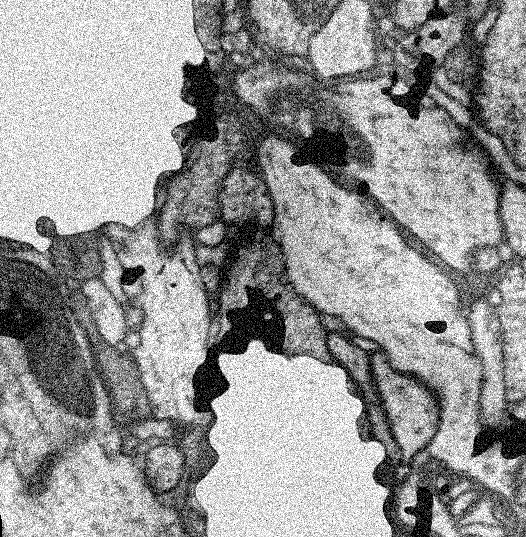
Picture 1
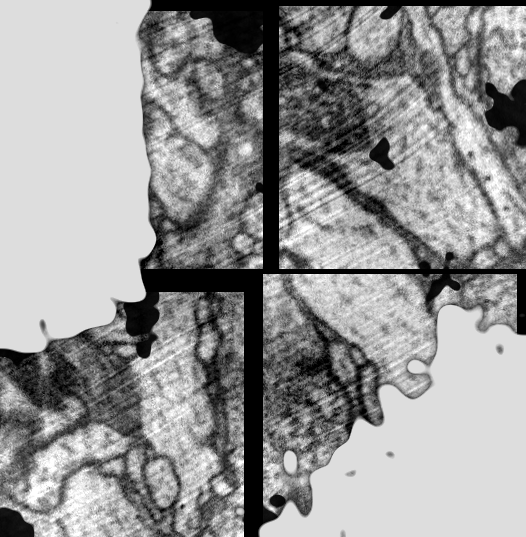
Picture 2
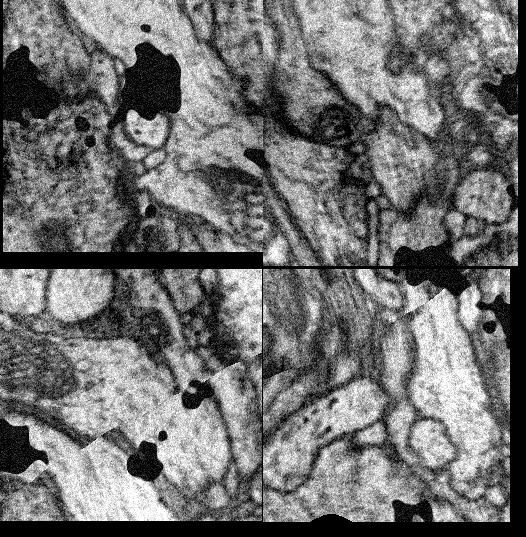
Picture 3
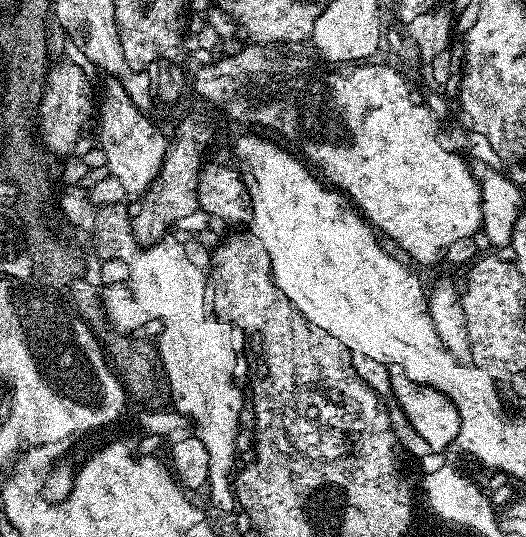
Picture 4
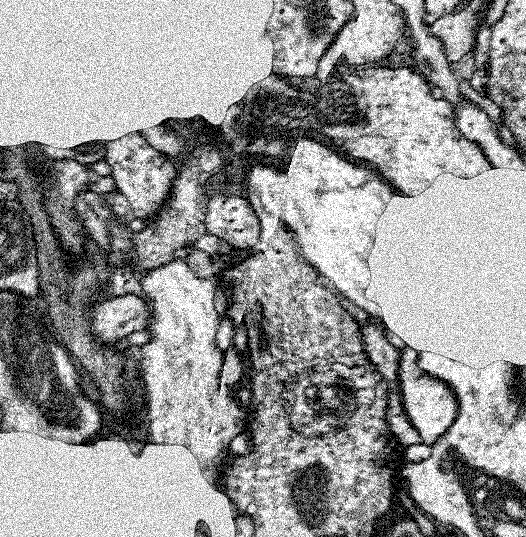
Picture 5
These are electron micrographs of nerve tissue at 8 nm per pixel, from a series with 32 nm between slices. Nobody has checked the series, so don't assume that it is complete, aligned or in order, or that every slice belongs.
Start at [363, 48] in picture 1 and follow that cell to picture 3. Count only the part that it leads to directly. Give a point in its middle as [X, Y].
[81, 290]

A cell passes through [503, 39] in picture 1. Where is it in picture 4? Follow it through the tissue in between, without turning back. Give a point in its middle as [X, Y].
[508, 63]

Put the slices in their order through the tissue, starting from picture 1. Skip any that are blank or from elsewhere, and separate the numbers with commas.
1, 4, 5, 2, 3

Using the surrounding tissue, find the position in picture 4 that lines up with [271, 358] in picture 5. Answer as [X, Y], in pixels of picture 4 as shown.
[271, 384]

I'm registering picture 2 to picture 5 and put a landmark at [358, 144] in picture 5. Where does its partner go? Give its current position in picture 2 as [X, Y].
[367, 177]

